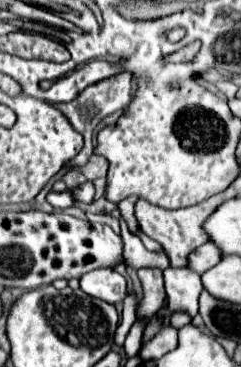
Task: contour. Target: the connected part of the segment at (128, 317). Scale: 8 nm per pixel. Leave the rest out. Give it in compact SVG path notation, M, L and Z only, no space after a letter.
M132 291L130 297L126 297L126 301L124 301L122 323L120 323L118 331L116 331L116 341L114 341L114 343L116 343L118 347L124 345L124 337L126 337L126 333L130 331L130 327L132 327L134 321L136 321L136 293Z

